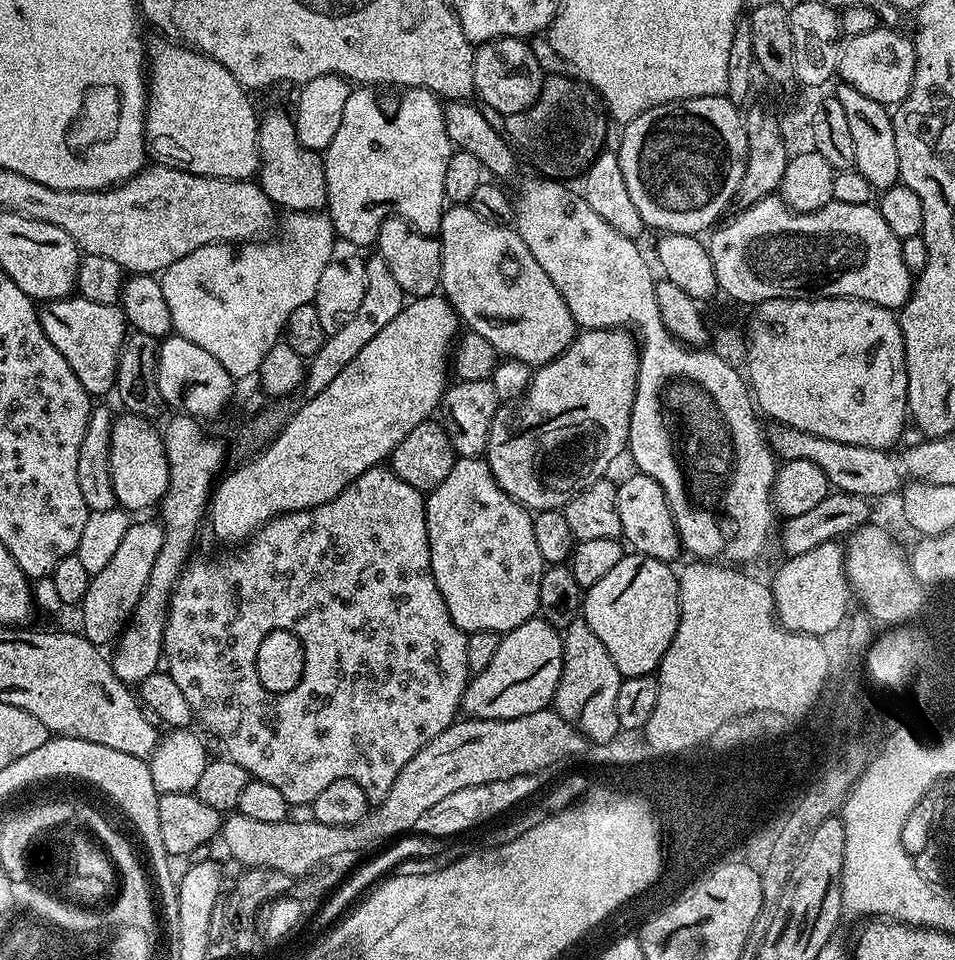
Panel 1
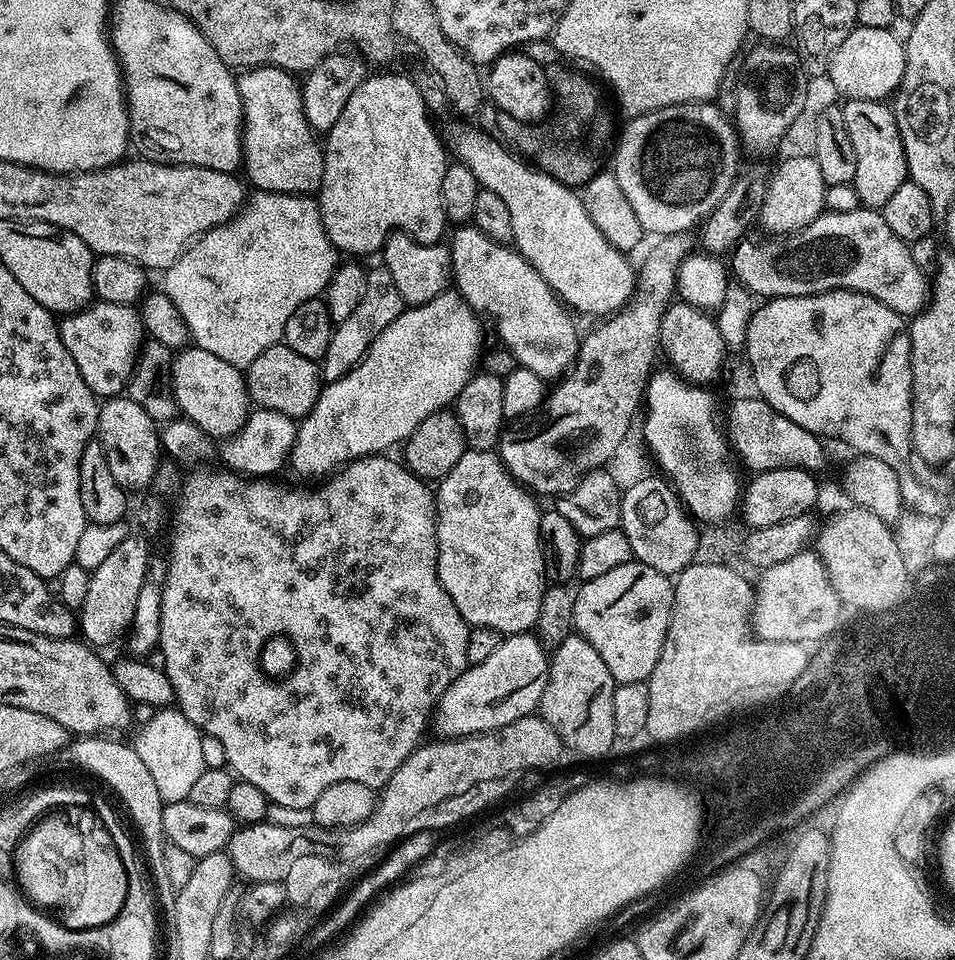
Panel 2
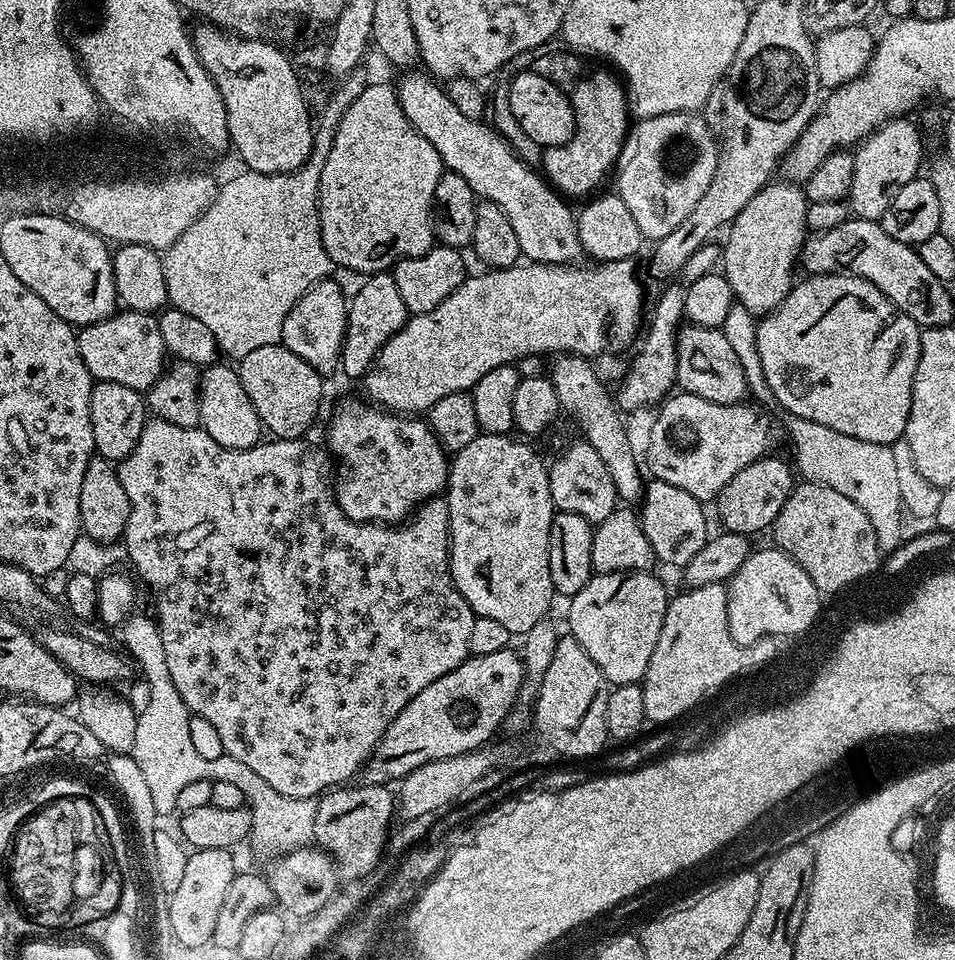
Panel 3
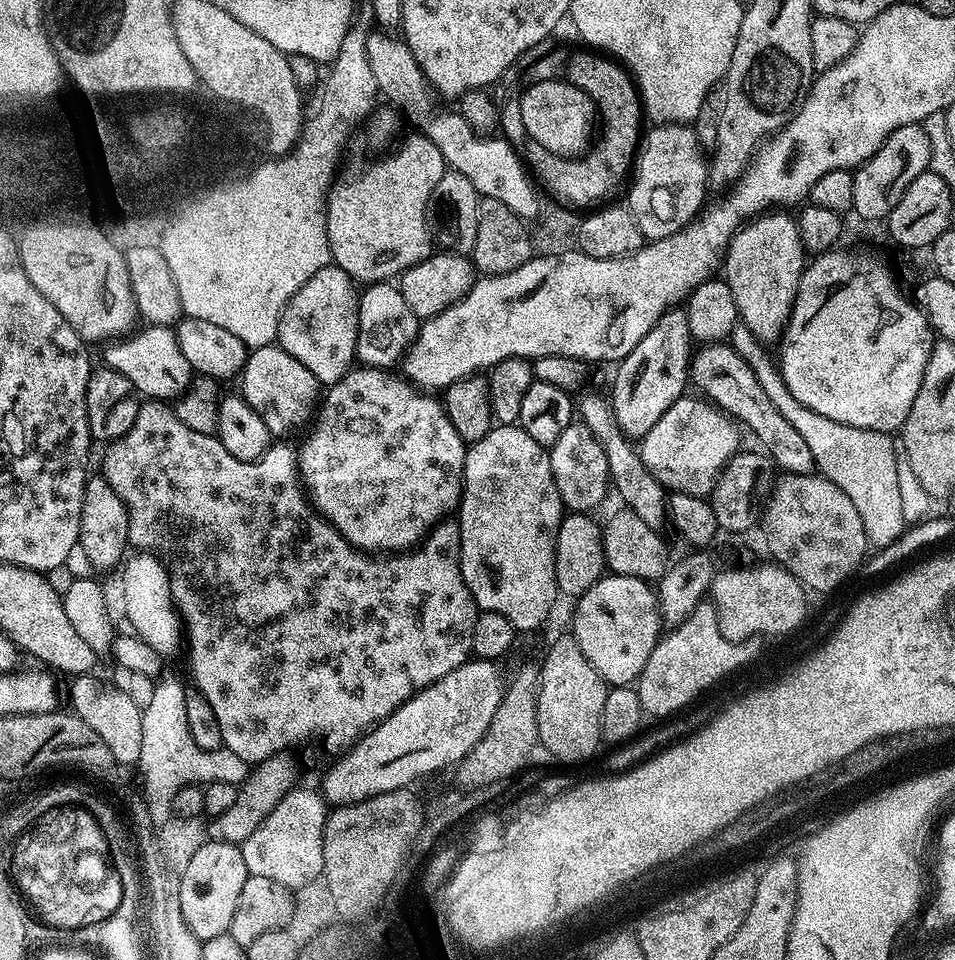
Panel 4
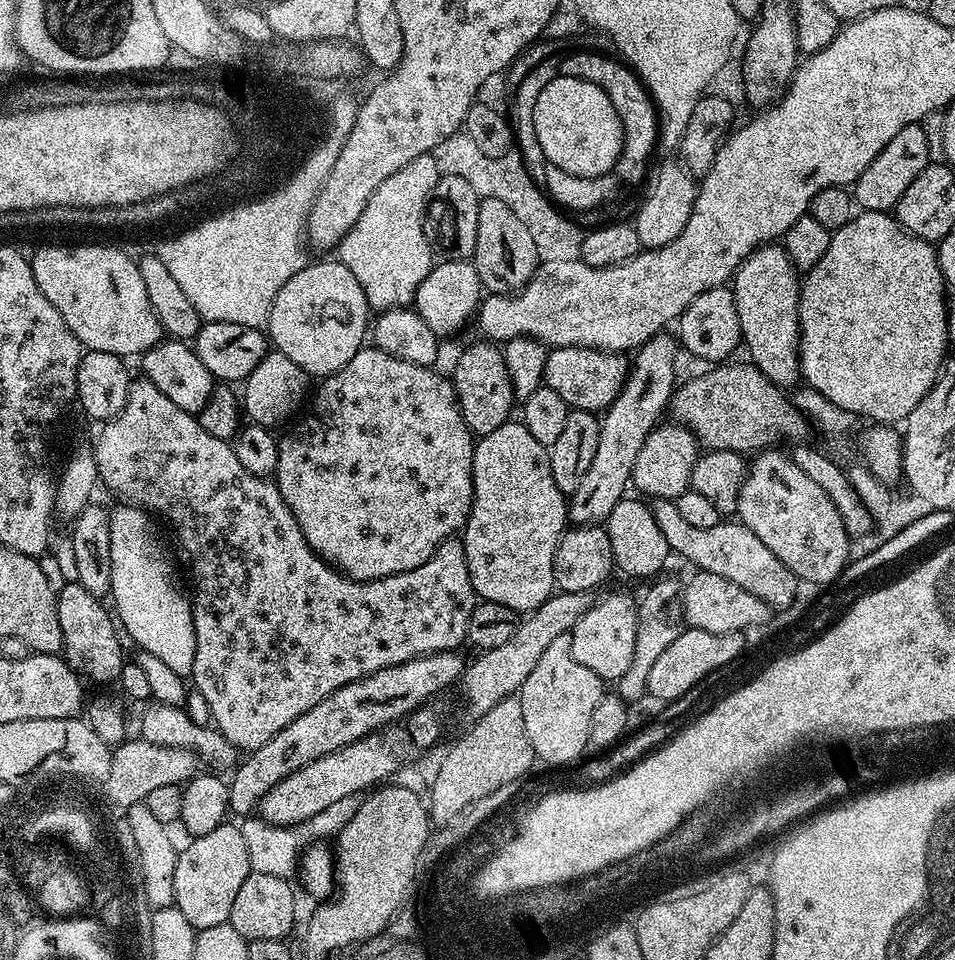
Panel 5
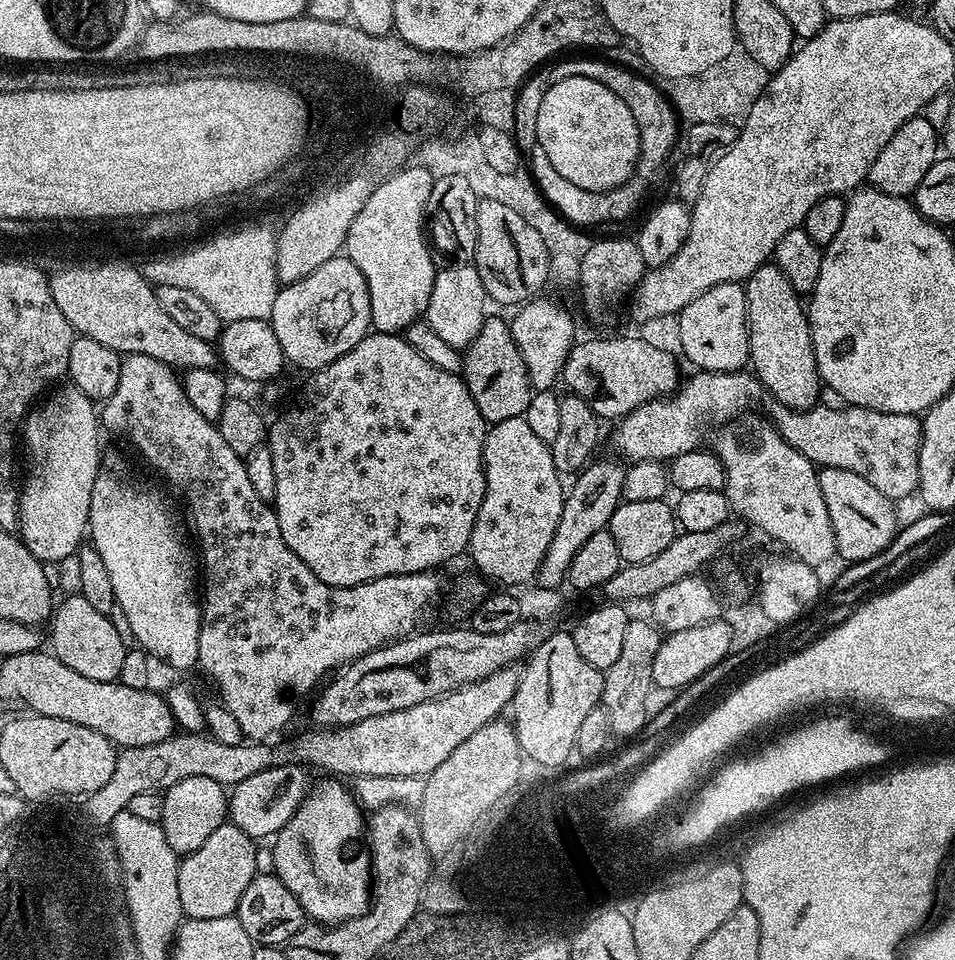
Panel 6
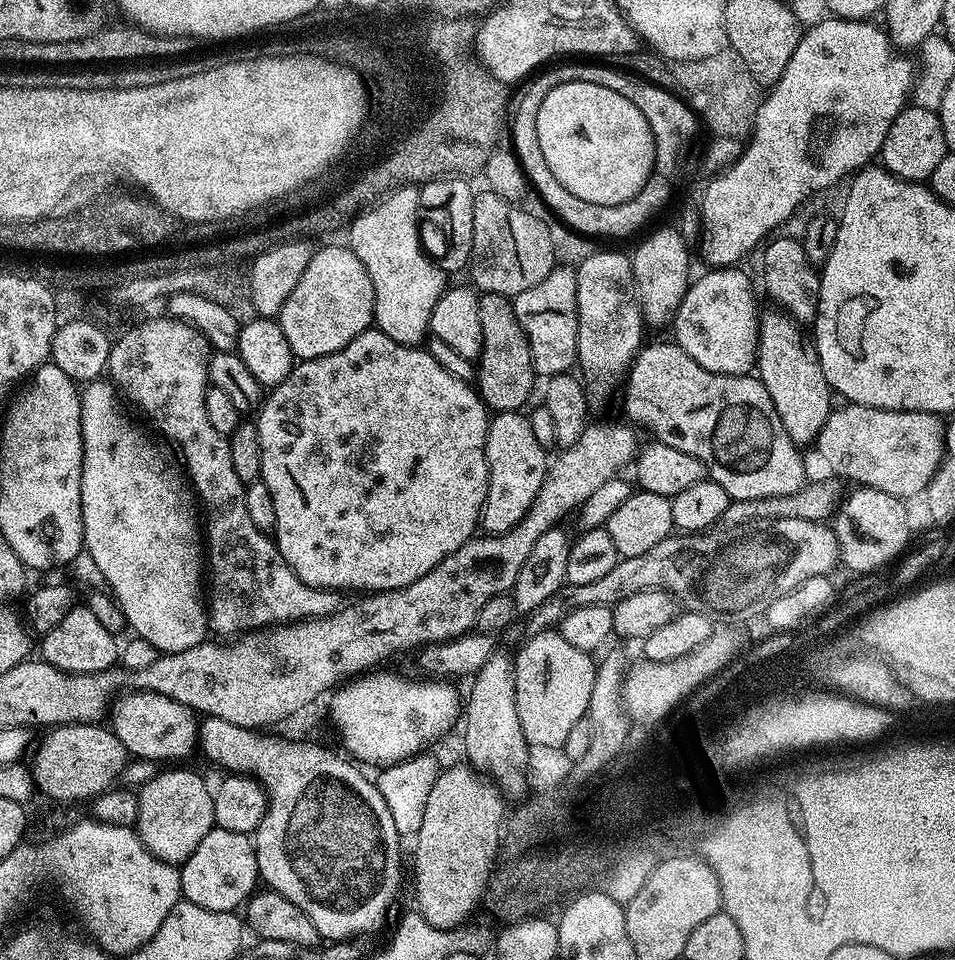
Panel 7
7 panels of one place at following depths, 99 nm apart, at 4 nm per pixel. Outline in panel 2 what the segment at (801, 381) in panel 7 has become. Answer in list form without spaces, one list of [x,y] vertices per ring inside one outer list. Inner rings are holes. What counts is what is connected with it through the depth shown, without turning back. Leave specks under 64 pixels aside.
[[[815,155],[788,156],[772,172],[772,181],[768,180],[765,198],[761,204],[758,224],[768,232],[802,232],[810,222],[814,222],[825,211],[822,170],[818,170]]]

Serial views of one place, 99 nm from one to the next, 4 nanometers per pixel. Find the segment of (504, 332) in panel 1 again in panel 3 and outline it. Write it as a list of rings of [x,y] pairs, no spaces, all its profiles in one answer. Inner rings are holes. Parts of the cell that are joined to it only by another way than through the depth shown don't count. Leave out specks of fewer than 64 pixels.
[[[560,354],[555,357],[550,371],[550,379],[554,390],[558,390],[558,402],[565,413],[568,412],[580,423],[583,439],[588,441],[602,462],[606,462],[606,470],[610,470],[610,478],[614,478],[614,490],[617,497],[624,502],[639,501],[644,495],[645,477],[640,477],[642,464],[636,461],[636,452],[632,449],[632,440],[628,437],[628,428],[624,425],[621,409],[617,401],[608,393],[606,385],[600,381],[598,373],[592,369],[593,361],[582,356]]]

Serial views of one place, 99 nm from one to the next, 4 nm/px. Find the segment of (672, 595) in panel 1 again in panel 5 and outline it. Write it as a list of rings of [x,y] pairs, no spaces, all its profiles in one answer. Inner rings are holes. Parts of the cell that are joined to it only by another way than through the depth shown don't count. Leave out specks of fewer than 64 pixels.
[[[612,592],[609,596],[601,595],[582,618],[572,627],[572,645],[574,658],[582,662],[589,670],[594,670],[598,678],[605,682],[615,682],[626,674],[630,662],[634,659],[634,640],[638,638],[637,601],[631,600],[624,592]]]

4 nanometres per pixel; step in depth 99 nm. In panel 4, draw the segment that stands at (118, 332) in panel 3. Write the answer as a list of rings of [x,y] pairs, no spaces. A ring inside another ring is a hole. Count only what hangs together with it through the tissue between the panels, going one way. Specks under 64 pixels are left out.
[[[154,324],[142,328],[133,331],[127,338],[113,343],[109,347],[113,348],[105,354],[103,363],[118,370],[118,374],[130,378],[133,389],[141,397],[165,402],[175,401],[184,395],[194,379],[190,362],[186,362],[186,357],[178,346],[175,327],[163,328]]]

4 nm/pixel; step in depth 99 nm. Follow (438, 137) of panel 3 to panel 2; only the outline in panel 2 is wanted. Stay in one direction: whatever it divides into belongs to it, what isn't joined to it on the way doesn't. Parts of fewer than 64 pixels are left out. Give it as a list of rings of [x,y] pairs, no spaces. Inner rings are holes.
[[[460,123],[464,124],[456,124],[449,130],[448,140],[446,136],[447,147],[451,155],[459,163],[466,165],[470,174],[474,174],[483,191],[498,194],[498,198],[506,202],[506,210],[510,210],[511,243],[520,256],[526,258],[526,262],[530,262],[530,266],[534,266],[538,274],[542,274],[545,282],[569,309],[577,308],[580,312],[594,312],[600,316],[598,318],[604,318],[623,308],[631,298],[633,288],[636,287],[634,264],[628,261],[629,257],[625,253],[610,245],[599,232],[587,214],[581,197],[568,185],[559,184],[553,176],[537,170],[519,155],[513,154],[495,135],[484,132],[471,123]]]

